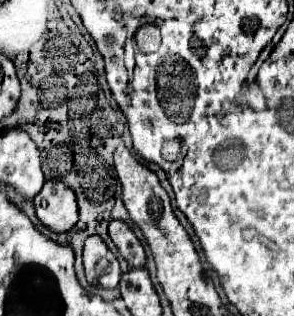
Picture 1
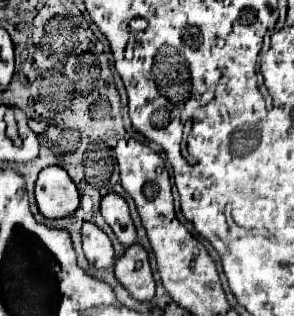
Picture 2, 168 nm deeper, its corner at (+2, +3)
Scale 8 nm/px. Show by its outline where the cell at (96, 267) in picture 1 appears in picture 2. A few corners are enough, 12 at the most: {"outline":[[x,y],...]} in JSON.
{"outline":[[84,222],[82,244],[92,266],[114,264],[112,242],[94,222]]}

